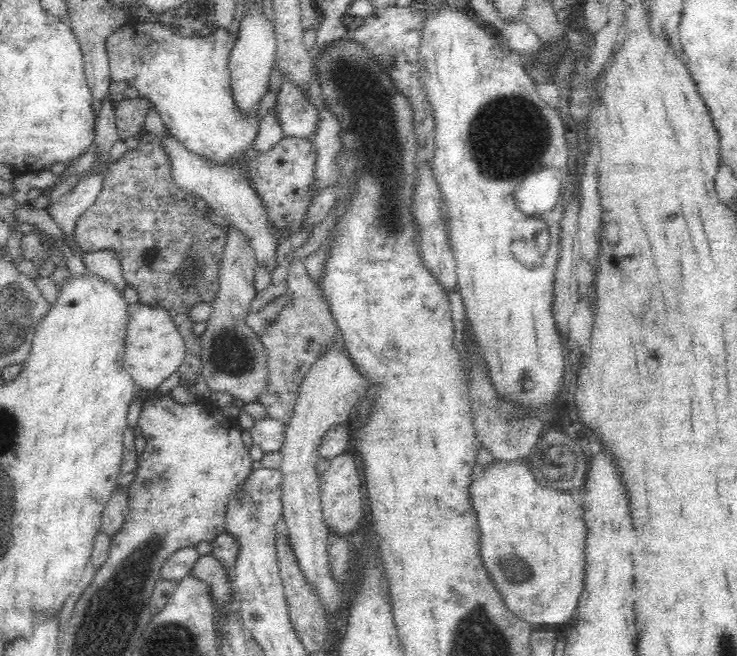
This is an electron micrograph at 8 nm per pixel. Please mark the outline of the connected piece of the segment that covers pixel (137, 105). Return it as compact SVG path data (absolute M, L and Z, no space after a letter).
M141 96L141 98L124 97L120 102L120 106L116 109L119 139L124 142L129 137L137 138L143 133L146 114L152 107L154 105L145 96Z

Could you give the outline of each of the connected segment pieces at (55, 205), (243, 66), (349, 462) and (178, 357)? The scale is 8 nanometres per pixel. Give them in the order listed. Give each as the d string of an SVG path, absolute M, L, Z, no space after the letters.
M90 173L88 176L82 177L70 192L48 206L47 212L62 229L67 237L65 244L73 251L81 251L81 247L74 241L75 223L78 216L86 208L90 208L98 198L104 178L104 174L98 173Z
M245 12L239 24L237 32L238 38L234 43L231 55L229 56L229 67L231 70L231 87L234 100L244 113L248 113L264 96L264 90L268 86L269 77L273 65L275 65L275 50L277 40L275 37L275 27L268 20L269 15L260 15L253 12L248 15Z
M345 453L335 456L326 472L319 475L319 481L322 521L332 533L349 538L362 522L364 508L367 506L359 459L355 455Z
M126 302L126 332L122 368L131 377L136 389L154 391L182 364L185 342L170 313L163 306Z

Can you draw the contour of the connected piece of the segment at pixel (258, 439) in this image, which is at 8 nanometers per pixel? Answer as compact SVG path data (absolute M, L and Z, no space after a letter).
M275 418L257 420L249 430L253 444L260 447L263 453L278 452L285 441L287 425Z

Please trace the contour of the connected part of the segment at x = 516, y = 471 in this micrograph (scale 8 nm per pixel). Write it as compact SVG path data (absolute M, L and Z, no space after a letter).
M494 460L486 467L478 466L470 485L470 496L481 532L483 565L496 583L508 610L533 626L564 624L574 618L586 586L587 524L582 503L577 499L574 501L572 492L538 484L524 460L509 463Z

